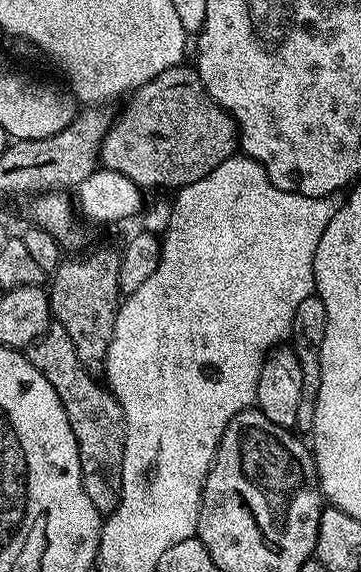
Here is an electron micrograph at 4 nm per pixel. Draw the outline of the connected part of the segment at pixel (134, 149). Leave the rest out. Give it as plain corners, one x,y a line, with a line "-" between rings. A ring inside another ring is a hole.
175,64
167,68
167,72
159,72
155,80
143,84
138,90
132,91
125,111
114,117
107,136
101,145
100,165
106,170
114,170
126,174
137,186
170,186
173,192
187,184
195,184
195,180
203,180
223,160
234,157
239,150
237,124
230,114
219,104
211,100
205,90
201,77
192,65

